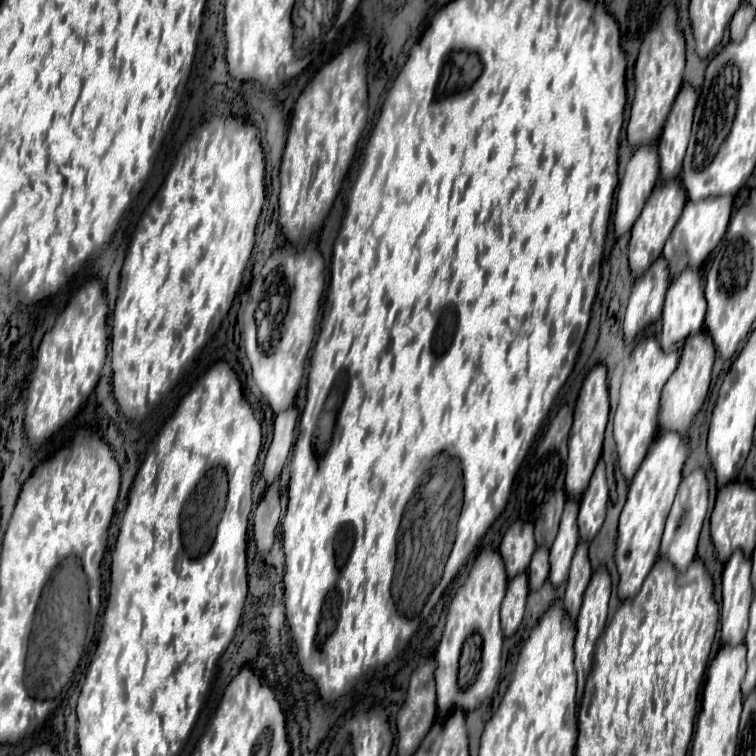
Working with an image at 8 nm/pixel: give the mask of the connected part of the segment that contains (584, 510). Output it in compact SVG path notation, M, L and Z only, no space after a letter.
M598 461L592 479L580 499L580 513L578 513L578 529L580 539L586 543L598 533L606 517L606 503L608 503L608 485L606 485L606 471L604 463Z

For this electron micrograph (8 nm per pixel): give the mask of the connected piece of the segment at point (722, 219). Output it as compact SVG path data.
M724 195L720 199L704 199L700 203L690 203L690 201L686 203L686 207L662 251L664 259L668 261L672 279L676 275L680 275L680 271L686 267L700 267L706 261L706 257L712 253L712 249L720 243L720 239L724 237L724 231L728 227L730 213L732 213L732 199L734 199L732 195Z

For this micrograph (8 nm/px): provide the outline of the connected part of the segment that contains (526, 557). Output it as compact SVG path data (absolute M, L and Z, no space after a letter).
M516 521L506 531L506 535L502 537L502 543L500 543L500 555L504 559L510 579L514 575L518 575L520 571L528 569L534 549L536 549L536 543L534 543L534 535L532 535L532 525Z

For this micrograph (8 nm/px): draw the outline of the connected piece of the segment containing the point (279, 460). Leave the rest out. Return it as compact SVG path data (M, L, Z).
M288 407L280 411L274 419L274 437L272 437L272 443L270 443L266 461L264 461L264 471L262 471L268 485L280 477L284 461L290 455L290 449L294 443L296 421L298 421L296 407Z

